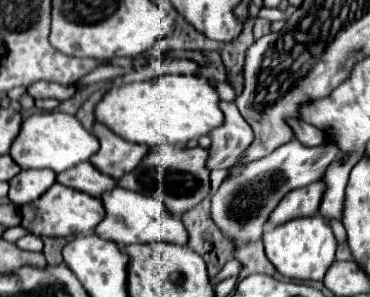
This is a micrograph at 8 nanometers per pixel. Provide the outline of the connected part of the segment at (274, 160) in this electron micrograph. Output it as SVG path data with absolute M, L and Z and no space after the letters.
M294 139L280 145L276 151L272 151L262 159L234 167L222 181L220 189L212 195L212 207L210 207L212 221L236 245L258 241L262 237L264 223L268 221L276 205L282 201L282 197L292 189L306 187L318 181L322 177L324 167L328 167L336 155L338 149L334 149L332 145L306 147Z

